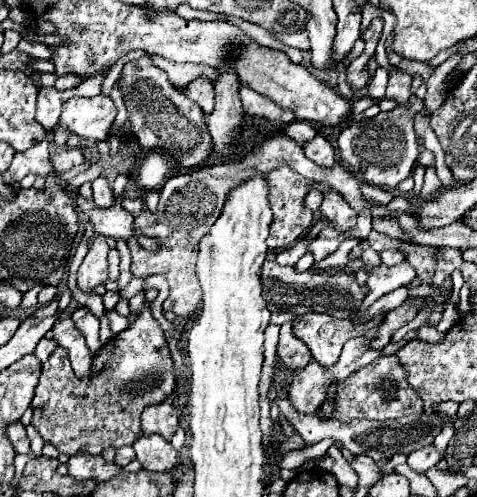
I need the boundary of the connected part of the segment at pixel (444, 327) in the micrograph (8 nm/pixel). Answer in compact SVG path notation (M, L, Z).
M449 305L449 308L446 308L442 314L442 318L438 323L438 331L441 333L447 332L457 320L459 320L459 315L457 313L456 308L454 305Z

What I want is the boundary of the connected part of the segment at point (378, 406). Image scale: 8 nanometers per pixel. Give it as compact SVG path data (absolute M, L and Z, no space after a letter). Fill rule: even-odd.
M379 356L369 366L353 372L347 380L339 382L335 402L337 412L333 418L341 422L351 422L355 418L389 420L423 412L423 400L419 400L419 396L415 396L415 390L407 384L405 372L395 356Z

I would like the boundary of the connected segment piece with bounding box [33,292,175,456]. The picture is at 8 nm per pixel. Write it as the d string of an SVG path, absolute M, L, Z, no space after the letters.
M141 292L129 300L129 306L141 312L125 332L113 336L93 358L91 378L75 378L67 360L67 350L61 346L43 364L33 396L33 426L41 432L43 440L51 442L67 456L77 452L97 454L109 446L121 448L133 444L141 436L139 416L143 408L163 402L175 388L173 360L169 356L165 332L151 314L151 302L145 300Z

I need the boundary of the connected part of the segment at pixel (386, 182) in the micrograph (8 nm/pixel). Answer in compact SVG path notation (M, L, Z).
M417 96L411 98L411 108L395 108L391 112L379 112L375 118L355 120L343 128L339 134L339 152L341 164L359 176L361 182L381 186L381 188L395 188L401 180L405 180L413 164L417 160L417 136L413 132L413 116L425 108L425 102Z

